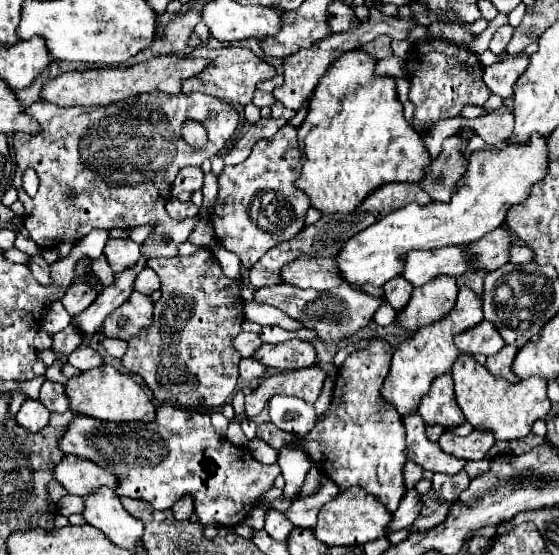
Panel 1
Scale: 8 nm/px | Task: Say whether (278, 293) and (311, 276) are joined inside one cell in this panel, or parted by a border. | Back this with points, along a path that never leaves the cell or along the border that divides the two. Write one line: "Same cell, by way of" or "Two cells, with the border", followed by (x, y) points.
Two cells, with the border (282, 283), (290, 284), (291, 286), (297, 288), (315, 289), (320, 291), (336, 288), (338, 285), (346, 283)

